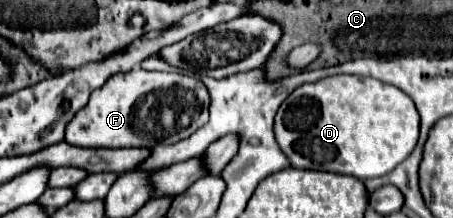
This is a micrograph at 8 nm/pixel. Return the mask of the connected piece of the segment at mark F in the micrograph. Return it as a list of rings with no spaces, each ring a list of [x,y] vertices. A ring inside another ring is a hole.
[[[159,56],[144,60],[140,69],[127,73],[117,73],[107,79],[107,83],[95,89],[89,103],[73,117],[67,125],[65,141],[77,147],[155,147],[159,143],[177,143],[193,135],[209,119],[211,97],[203,81],[183,74],[184,68],[169,65]]]

